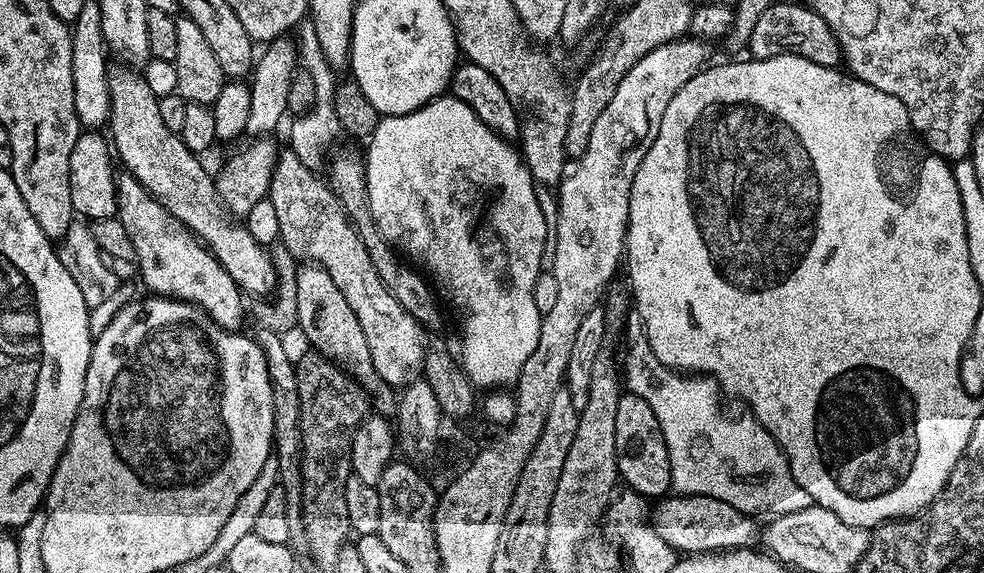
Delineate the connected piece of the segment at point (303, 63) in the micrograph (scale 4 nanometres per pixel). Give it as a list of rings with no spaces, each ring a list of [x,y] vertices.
[[[311,22],[301,23],[298,28],[299,32],[298,64],[301,69],[310,72],[311,80],[314,82],[315,93],[314,102],[309,107],[308,112],[305,112],[303,115],[297,115],[292,120],[294,122],[292,129],[288,132],[287,147],[294,154],[298,154],[298,158],[302,158],[302,162],[307,168],[320,170],[320,167],[323,169],[326,164],[326,158],[324,162],[324,155],[329,151],[328,156],[333,151],[332,143],[338,138],[341,139],[342,136],[338,114],[334,114],[334,94],[336,93],[338,76],[333,67],[328,64],[326,55],[323,54],[322,48],[319,46],[315,26]]]

